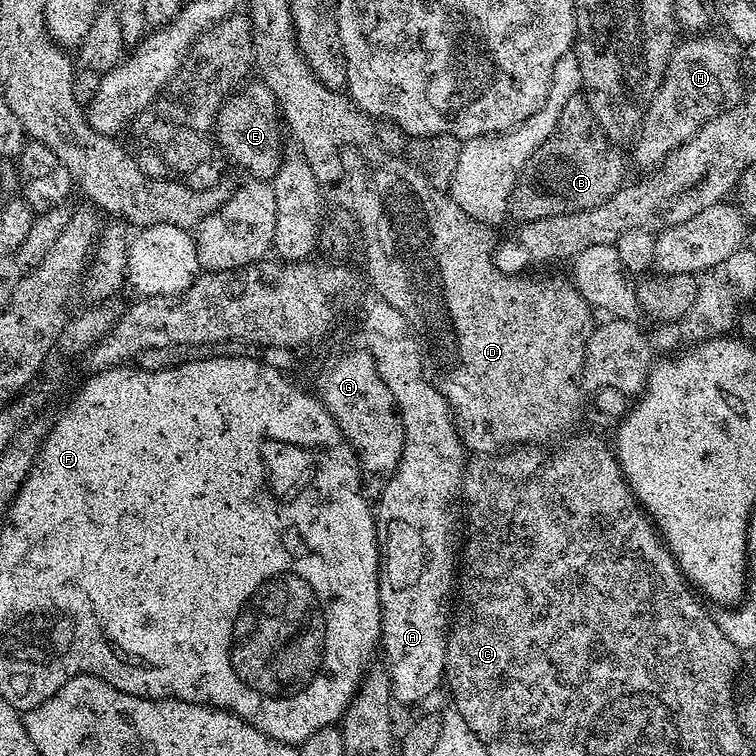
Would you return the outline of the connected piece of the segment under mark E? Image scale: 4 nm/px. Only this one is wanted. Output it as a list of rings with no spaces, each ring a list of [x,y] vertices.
[[[259,78],[249,79],[240,85],[227,100],[224,101],[222,107],[216,115],[216,123],[214,125],[215,143],[224,147],[224,152],[241,168],[247,175],[254,180],[262,180],[271,182],[278,174],[278,166],[284,157],[285,145],[280,144],[280,126],[282,130],[282,115],[280,108],[276,105],[274,94],[270,94],[270,86],[266,86],[263,80]]]

